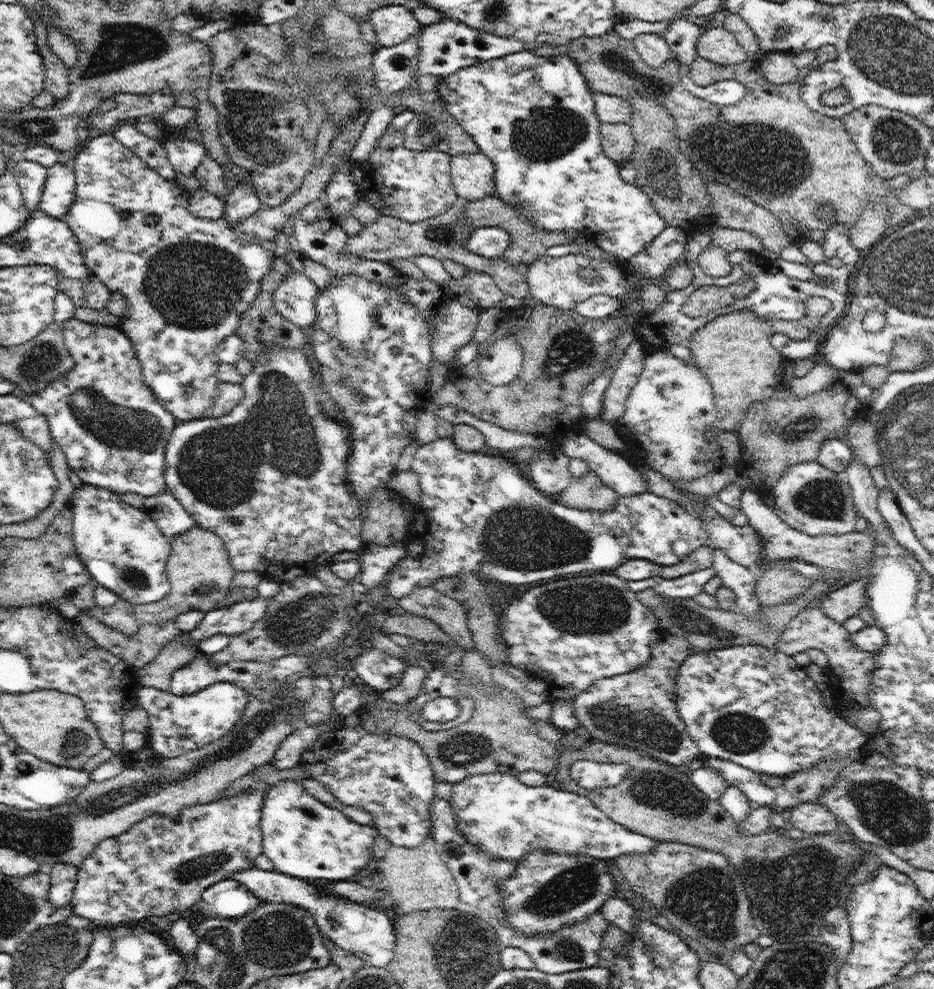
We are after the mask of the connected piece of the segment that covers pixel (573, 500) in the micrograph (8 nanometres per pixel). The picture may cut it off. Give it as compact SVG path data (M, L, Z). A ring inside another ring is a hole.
M591 470L581 477L573 477L570 484L556 497L560 504L578 510L606 512L612 510L619 494L608 488Z

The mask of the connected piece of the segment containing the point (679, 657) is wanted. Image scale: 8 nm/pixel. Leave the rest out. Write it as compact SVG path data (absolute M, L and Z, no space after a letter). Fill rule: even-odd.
M660 628L658 638L651 646L649 662L632 672L598 679L575 696L572 702L575 715L589 739L637 749L648 757L674 766L687 766L700 758L701 752L690 738L676 702L676 677L688 655L689 644L685 638Z

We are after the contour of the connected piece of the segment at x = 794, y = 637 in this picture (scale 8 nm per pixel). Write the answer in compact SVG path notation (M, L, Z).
M813 603L802 609L788 622L776 647L784 654L792 657L799 652L806 652L809 648L823 650L828 658L827 666L830 668L830 684L844 688L848 695L848 710L851 712L847 720L850 724L856 726L855 723L860 710L871 704L869 694L873 692L871 684L877 666L875 663L876 654L860 650L850 640L850 637L851 632L848 632L843 625L831 620L818 603Z

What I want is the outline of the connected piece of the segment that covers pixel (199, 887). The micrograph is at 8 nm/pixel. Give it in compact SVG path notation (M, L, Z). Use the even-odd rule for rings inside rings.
M258 784L232 798L188 807L178 817L154 814L138 821L121 835L102 840L77 867L77 881L71 898L74 918L87 920L98 929L120 928L138 924L151 916L168 916L194 908L202 892L211 884L237 870L254 867L256 858L263 854L260 820L266 788L266 785Z

